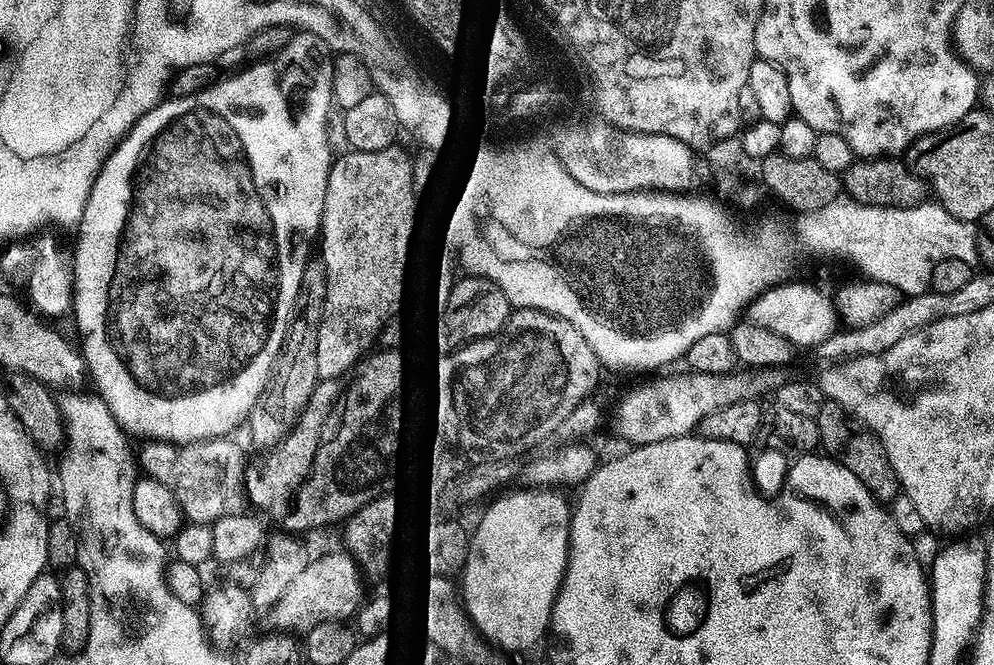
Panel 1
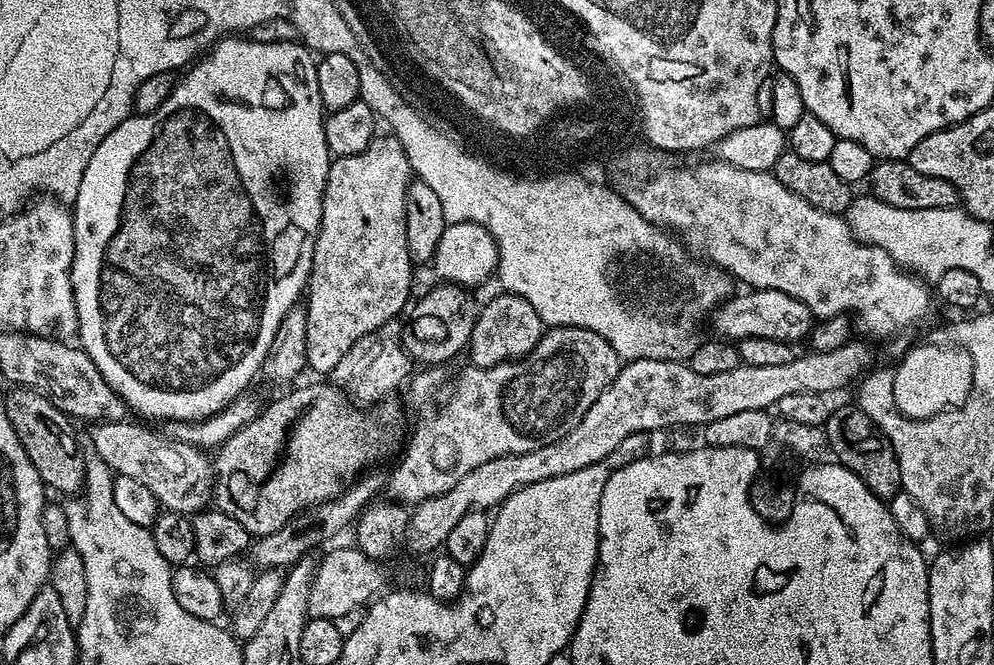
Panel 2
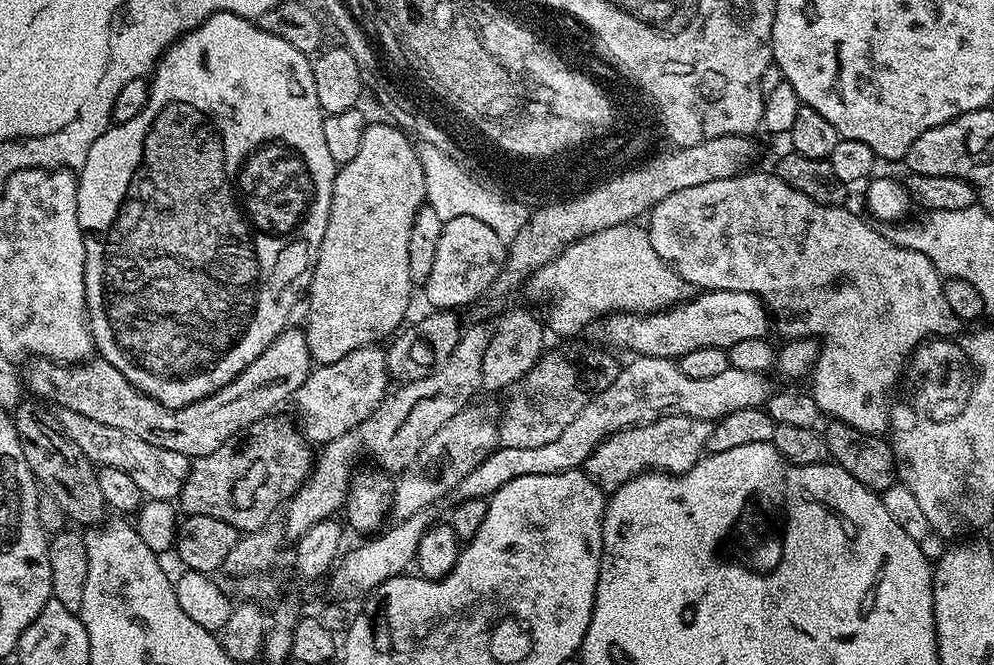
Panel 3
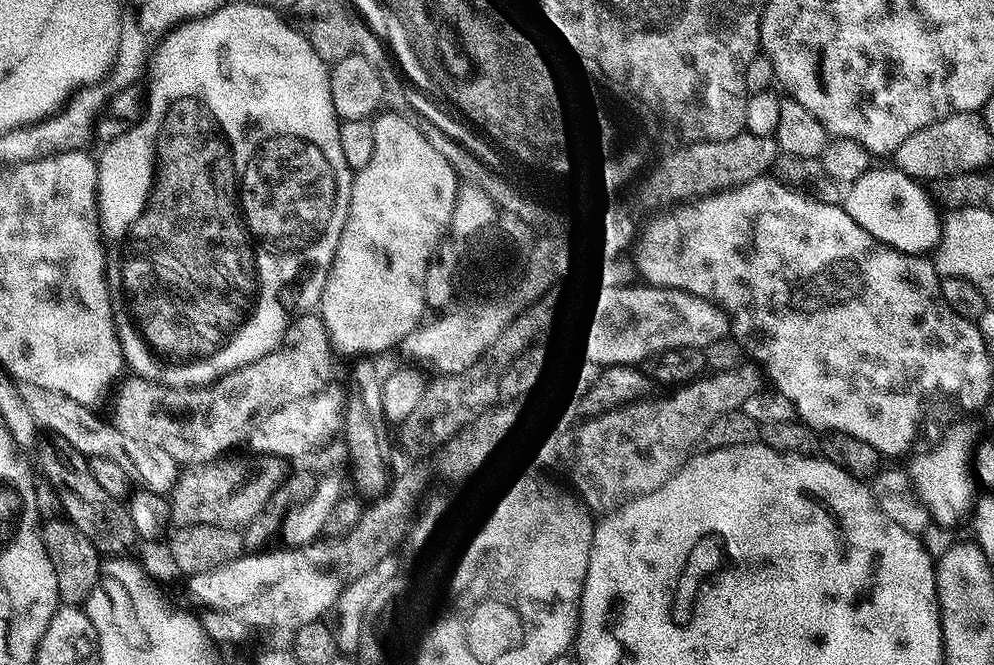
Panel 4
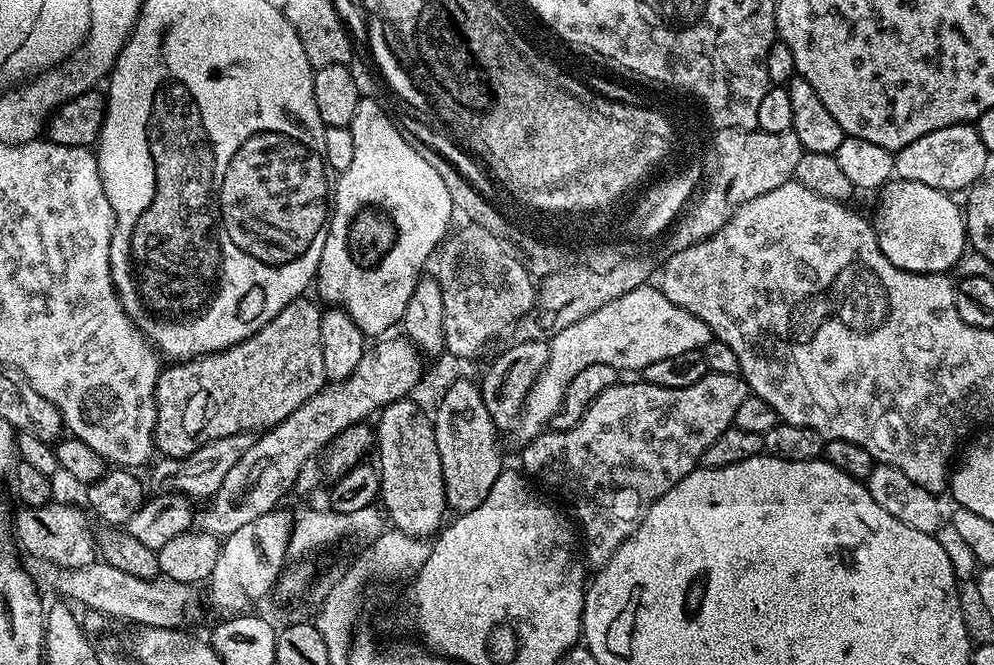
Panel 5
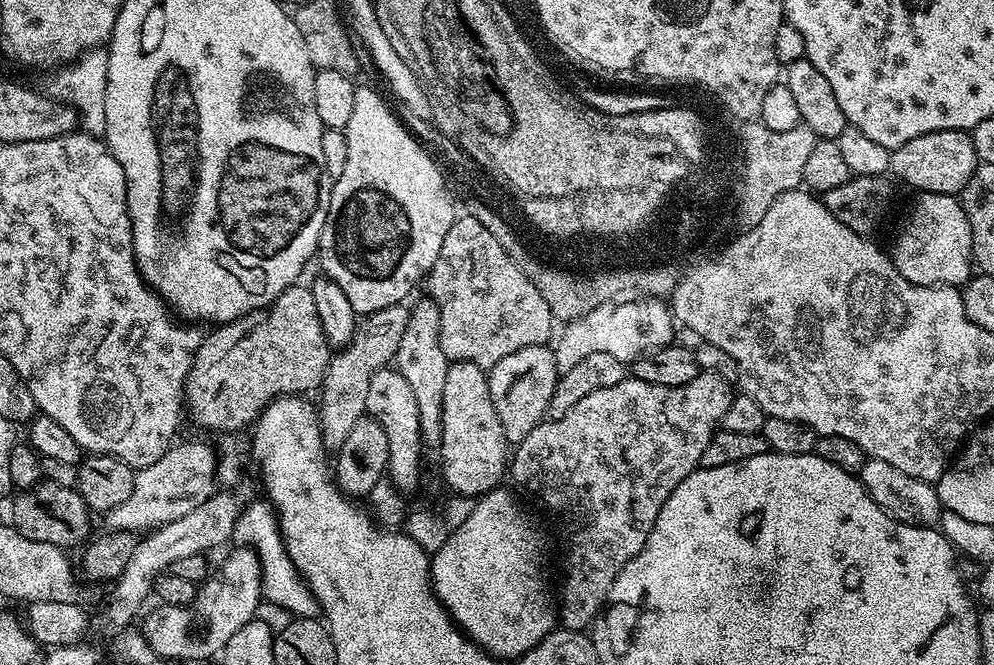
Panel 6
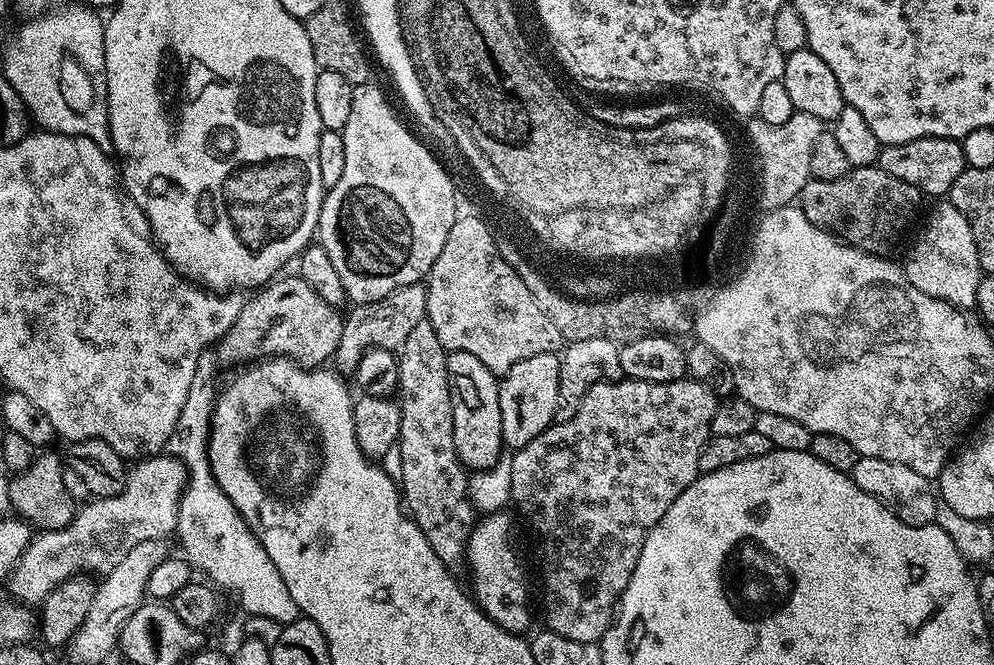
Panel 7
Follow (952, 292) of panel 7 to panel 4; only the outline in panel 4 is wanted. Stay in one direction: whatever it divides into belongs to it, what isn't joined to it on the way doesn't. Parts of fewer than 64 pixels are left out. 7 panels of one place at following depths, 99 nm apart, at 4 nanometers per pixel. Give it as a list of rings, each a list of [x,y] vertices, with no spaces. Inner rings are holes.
[[[895,166],[875,167],[862,179],[851,181],[843,208],[887,248],[905,252],[908,256],[924,256],[935,253],[944,233],[942,212],[929,189],[921,181],[908,176]]]

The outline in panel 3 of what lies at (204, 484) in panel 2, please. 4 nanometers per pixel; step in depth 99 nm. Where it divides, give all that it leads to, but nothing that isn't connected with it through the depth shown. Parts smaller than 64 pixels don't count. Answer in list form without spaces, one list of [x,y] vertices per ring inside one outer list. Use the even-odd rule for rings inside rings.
[[[60,408],[60,429],[63,430],[70,442],[86,454],[86,458],[100,468],[122,470],[138,485],[138,490],[149,500],[175,501],[183,490],[184,480],[188,476],[189,457],[178,454],[174,450],[165,450],[162,446],[154,446],[150,442],[142,442],[134,434],[126,430],[114,430],[114,426],[102,426],[102,422],[94,422],[74,410]]]

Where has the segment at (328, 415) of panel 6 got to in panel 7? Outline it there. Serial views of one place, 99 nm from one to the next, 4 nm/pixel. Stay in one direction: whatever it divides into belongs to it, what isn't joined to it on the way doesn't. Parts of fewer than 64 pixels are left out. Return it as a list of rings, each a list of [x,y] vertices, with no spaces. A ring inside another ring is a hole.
[[[423,283],[398,286],[398,290],[390,290],[386,298],[357,304],[351,310],[352,313],[344,316],[342,338],[338,338],[334,357],[335,371],[341,374],[355,373],[358,362],[362,362],[362,354],[366,354],[366,350],[371,348],[398,350],[403,346],[410,335],[410,330],[414,330],[418,322],[426,319],[426,287]]]

